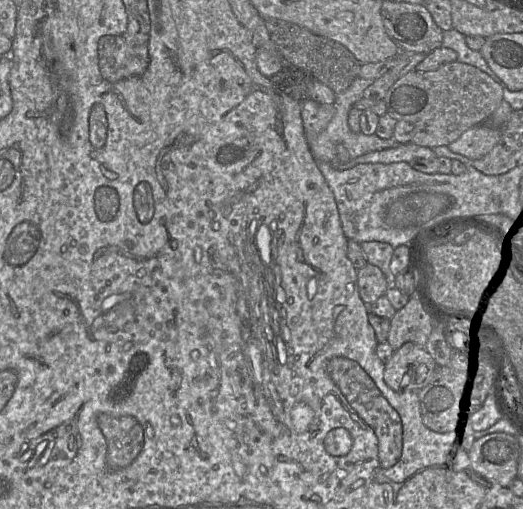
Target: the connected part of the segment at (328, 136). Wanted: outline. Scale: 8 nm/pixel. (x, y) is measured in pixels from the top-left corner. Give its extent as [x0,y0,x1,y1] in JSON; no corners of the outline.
[307,77,400,167]

